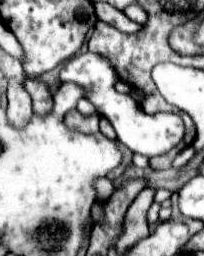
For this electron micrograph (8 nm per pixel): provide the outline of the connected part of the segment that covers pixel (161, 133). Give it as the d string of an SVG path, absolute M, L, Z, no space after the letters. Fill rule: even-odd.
M85 52L85 54L73 56L69 62L65 62L65 68L61 70L61 80L75 82L89 90L89 100L95 104L95 108L99 110L101 116L109 118L109 122L113 124L113 128L117 132L117 140L123 142L131 152L153 158L159 154L167 154L173 146L177 146L183 140L185 124L183 124L181 116L173 114L173 112L145 114L141 110L141 106L129 94L119 94L115 90L115 84L119 78L117 78L115 70L111 68L111 64L99 54Z

